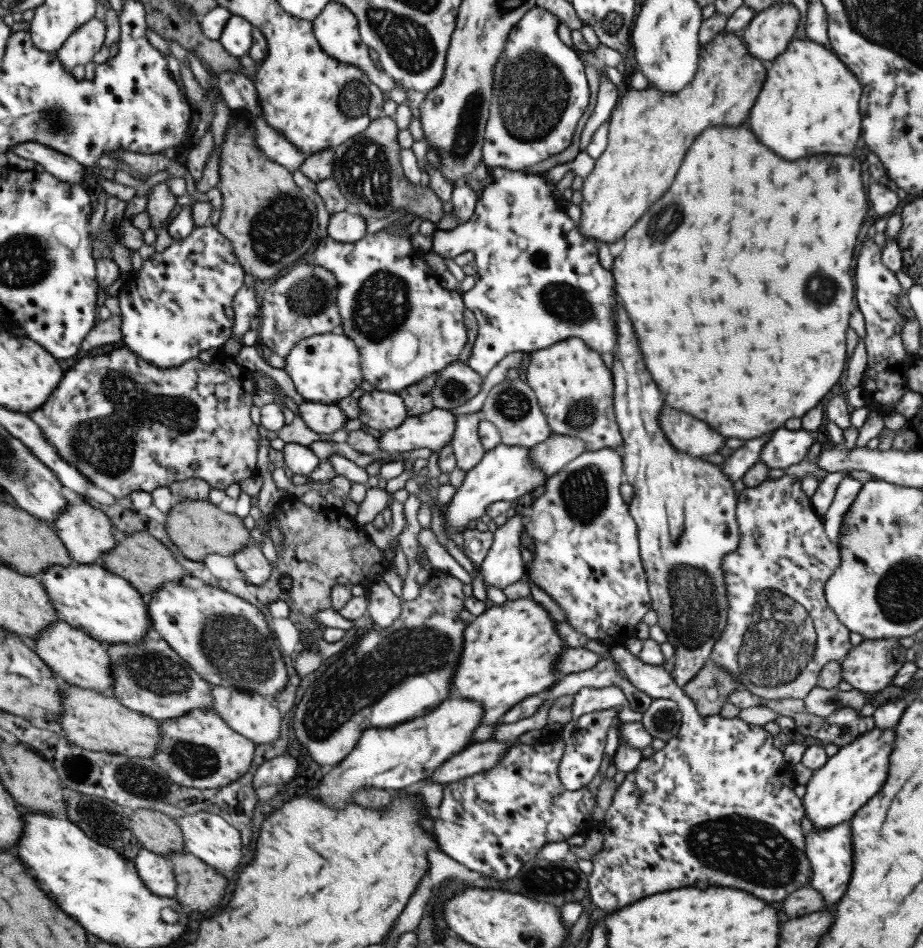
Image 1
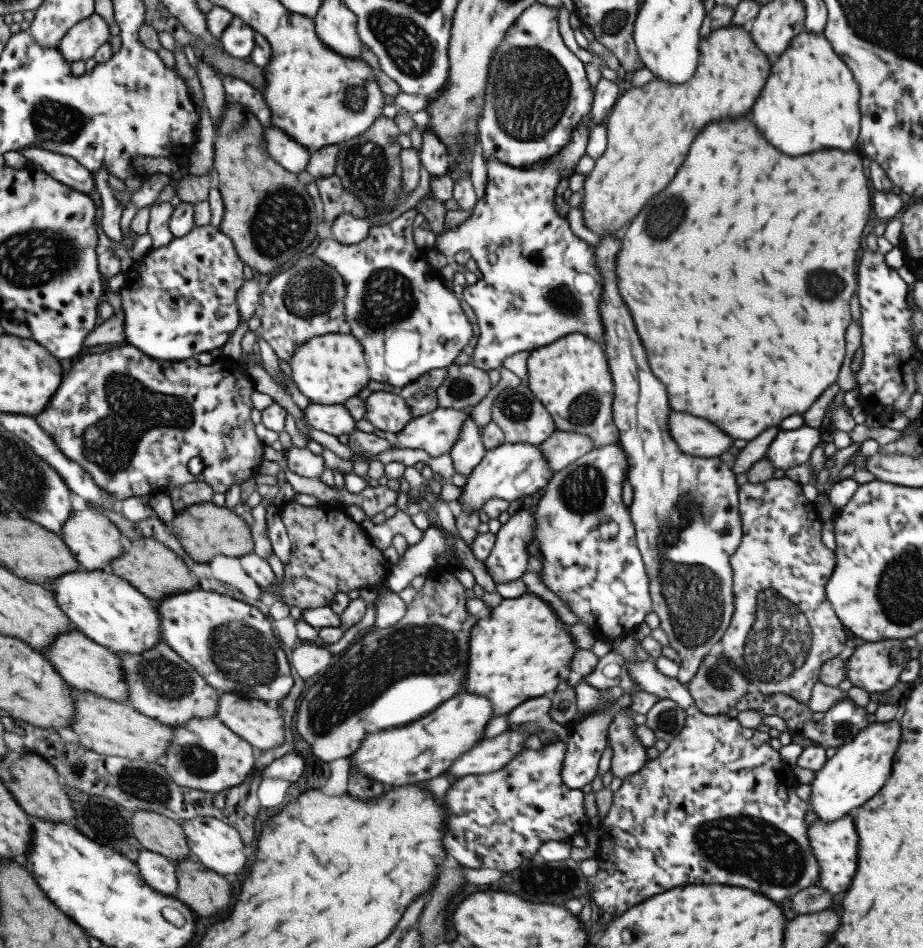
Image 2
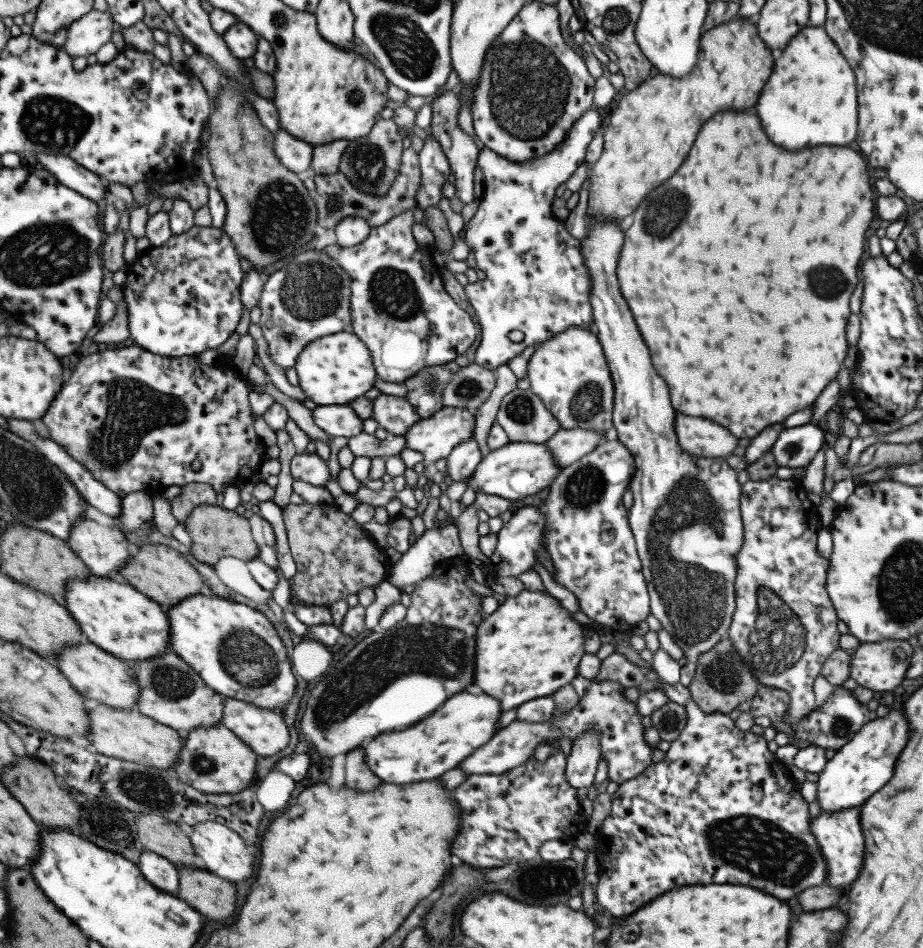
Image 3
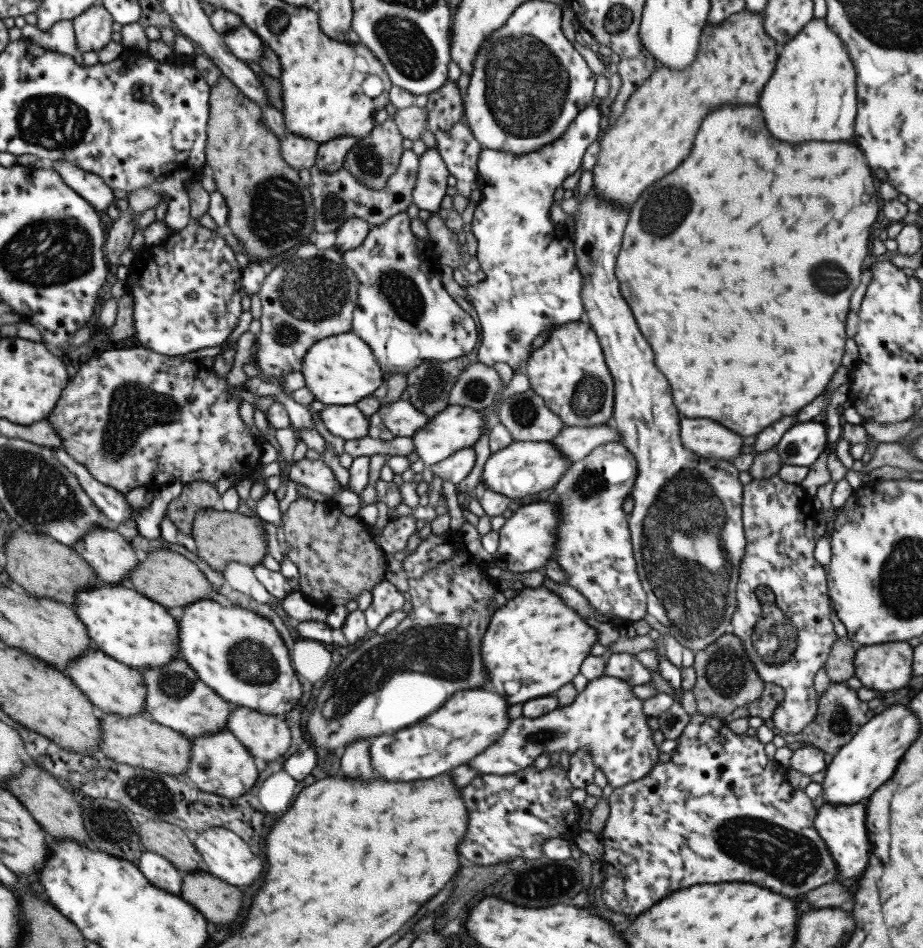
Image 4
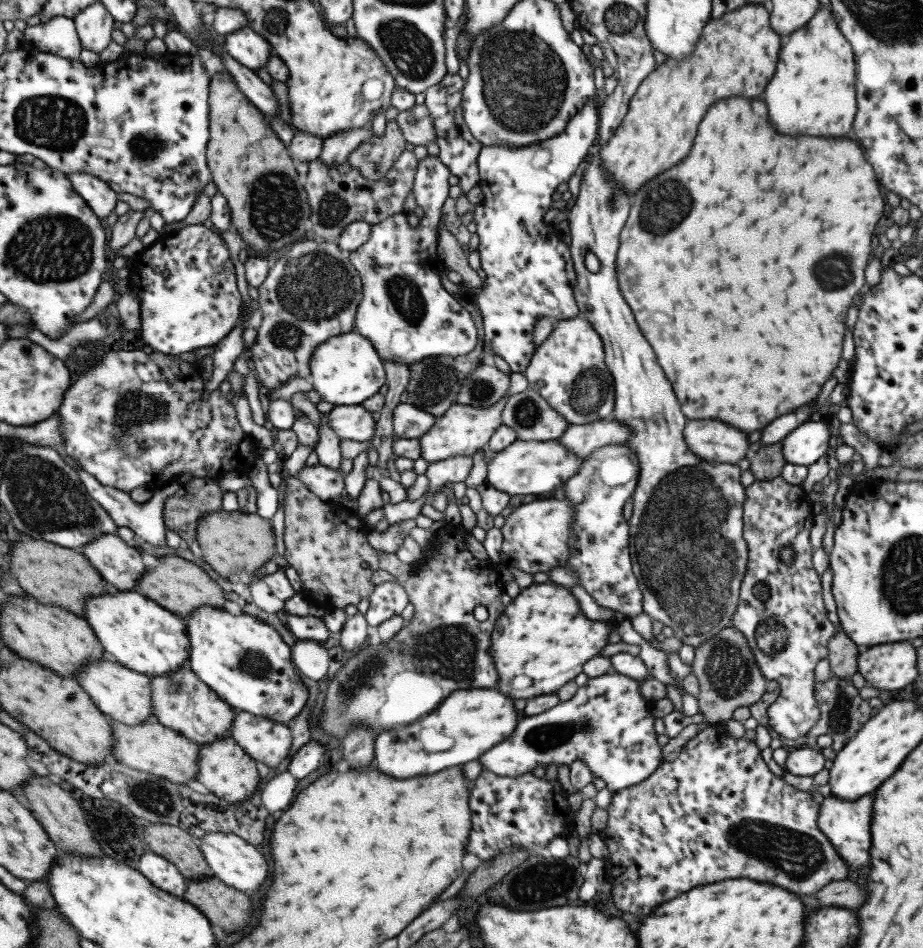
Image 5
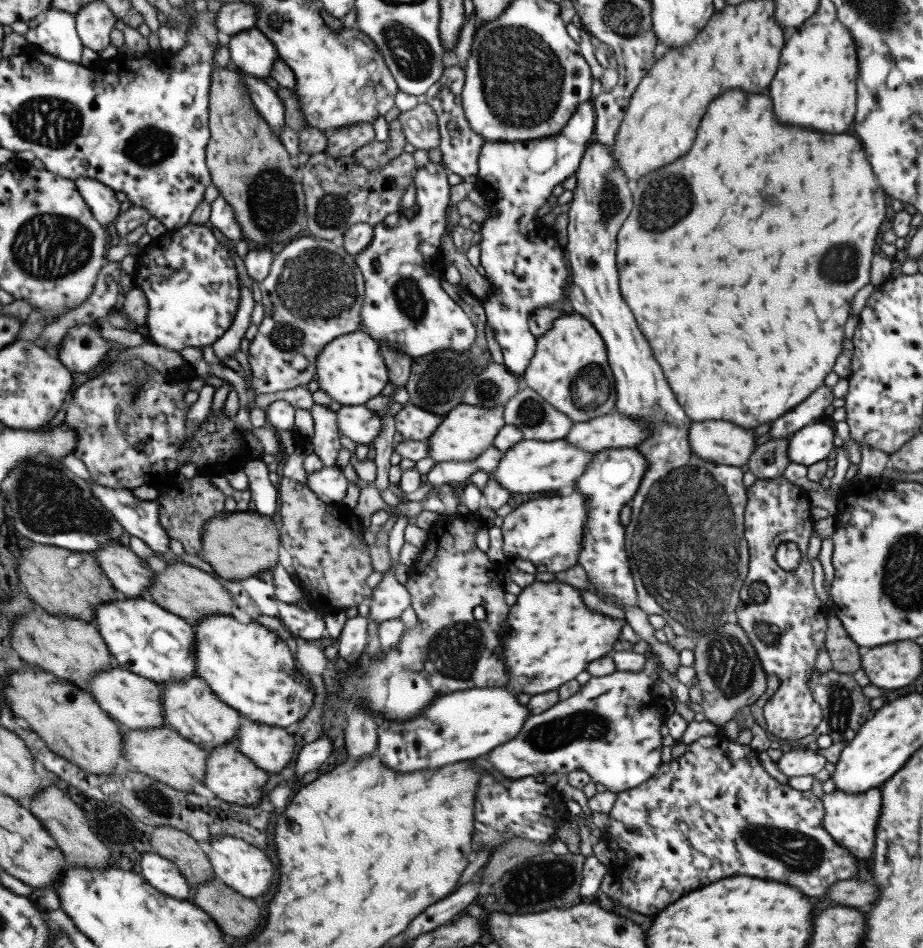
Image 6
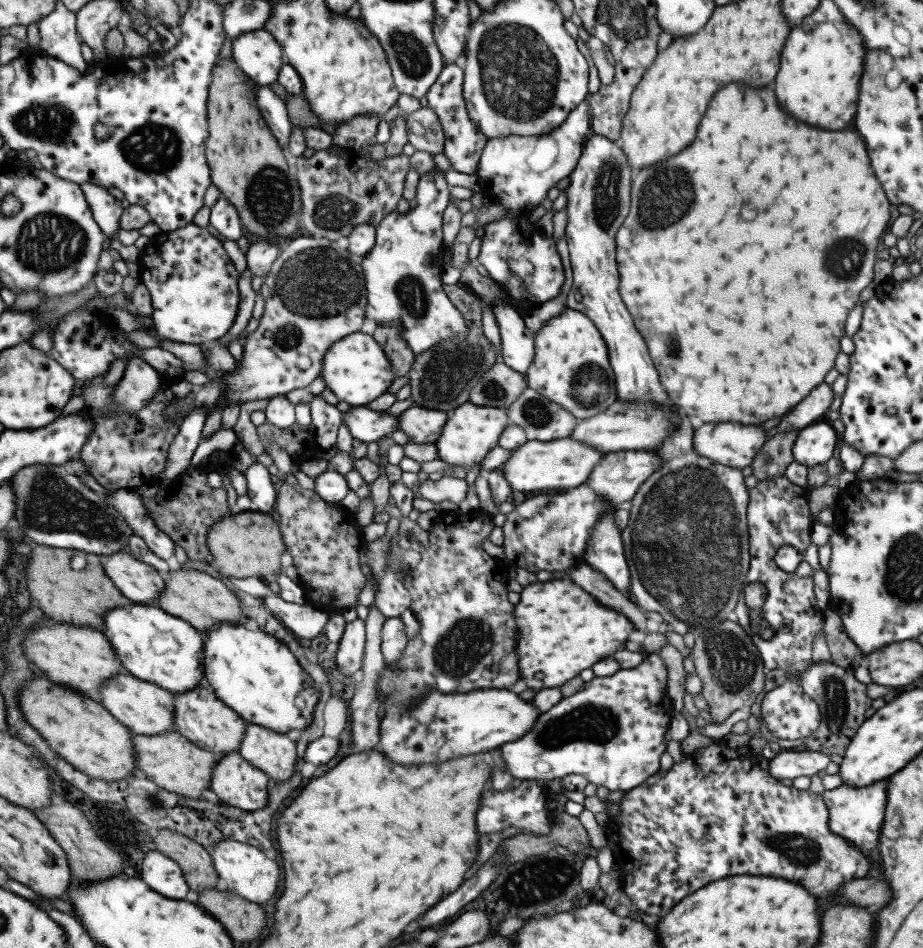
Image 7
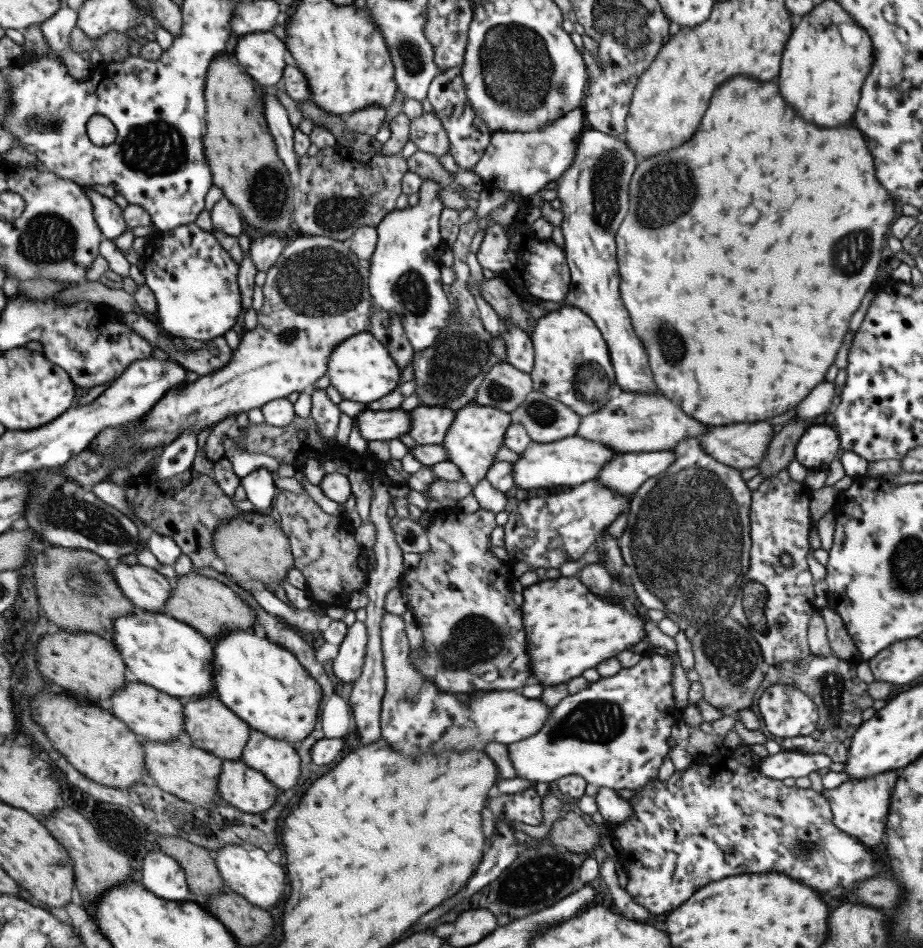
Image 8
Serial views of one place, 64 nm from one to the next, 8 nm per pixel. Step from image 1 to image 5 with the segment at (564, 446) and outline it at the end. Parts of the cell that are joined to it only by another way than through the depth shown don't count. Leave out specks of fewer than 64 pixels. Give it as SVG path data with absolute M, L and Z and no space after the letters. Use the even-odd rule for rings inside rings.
M616 418L600 419L588 424L569 425L558 438L569 451L585 459L591 452L608 445L626 445L633 432Z

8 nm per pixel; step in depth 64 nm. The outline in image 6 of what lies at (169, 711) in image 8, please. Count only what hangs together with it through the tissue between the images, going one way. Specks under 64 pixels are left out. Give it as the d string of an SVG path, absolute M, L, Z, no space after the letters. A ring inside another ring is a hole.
M114 664L108 670L101 670L90 679L89 685L95 702L105 713L110 715L124 728L132 730L150 730L160 728L166 724L164 709L162 707L163 696L160 686L155 682L140 677L130 670Z

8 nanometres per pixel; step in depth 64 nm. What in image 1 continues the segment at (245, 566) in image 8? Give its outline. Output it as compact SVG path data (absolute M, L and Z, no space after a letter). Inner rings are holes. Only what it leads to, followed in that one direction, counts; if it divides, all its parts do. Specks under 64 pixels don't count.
M208 500L176 501L169 514L161 518L172 542L186 558L196 562L203 563L209 554L214 553L232 557L251 541L243 519L224 512Z

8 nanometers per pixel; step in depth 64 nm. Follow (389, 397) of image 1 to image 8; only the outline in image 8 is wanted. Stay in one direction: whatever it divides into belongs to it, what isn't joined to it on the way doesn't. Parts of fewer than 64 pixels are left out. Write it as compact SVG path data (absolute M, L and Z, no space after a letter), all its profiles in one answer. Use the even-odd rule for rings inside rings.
M420 404L411 411L413 422L409 435L420 445L442 445L454 422L455 411L449 408L424 406Z

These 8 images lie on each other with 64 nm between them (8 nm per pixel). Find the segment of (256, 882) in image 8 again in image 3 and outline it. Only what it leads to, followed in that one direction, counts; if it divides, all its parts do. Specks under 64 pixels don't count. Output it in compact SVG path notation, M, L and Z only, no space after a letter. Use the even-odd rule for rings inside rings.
M206 822L192 826L191 845L195 853L204 860L205 869L220 878L236 882L244 882L248 878L252 878L254 870L256 870L256 858L248 853L248 846L240 835L218 822Z

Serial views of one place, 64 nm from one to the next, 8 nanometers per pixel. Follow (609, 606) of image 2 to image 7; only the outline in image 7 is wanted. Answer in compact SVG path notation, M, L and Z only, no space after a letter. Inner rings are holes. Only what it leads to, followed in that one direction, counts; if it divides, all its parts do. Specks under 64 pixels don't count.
M622 450L608 452L605 453L605 456L602 457L602 460L592 471L592 475L584 483L590 485L598 496L604 498L603 501L607 504L607 512L593 526L581 563L591 566L604 574L627 597L632 595L629 566L628 562L626 562L627 556L624 556L622 530L615 525L615 512L617 506L620 503L630 501L640 486L662 465L662 457L654 451Z

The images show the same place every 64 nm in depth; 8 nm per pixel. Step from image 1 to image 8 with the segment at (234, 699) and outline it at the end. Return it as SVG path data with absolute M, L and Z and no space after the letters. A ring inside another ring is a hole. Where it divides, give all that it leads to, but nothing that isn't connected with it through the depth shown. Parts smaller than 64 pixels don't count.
M251 728L250 738L248 738L248 743L244 747L241 760L254 770L260 771L271 783L282 790L300 787L301 758L298 757L293 744L282 741L280 738L272 738Z

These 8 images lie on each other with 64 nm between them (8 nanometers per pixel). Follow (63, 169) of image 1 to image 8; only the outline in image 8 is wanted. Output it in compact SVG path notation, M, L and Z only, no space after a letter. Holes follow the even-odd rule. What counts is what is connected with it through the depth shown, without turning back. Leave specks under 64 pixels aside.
M85 185L83 188L88 195L88 200L92 202L92 212L104 238L114 241L118 236L130 230L126 226L122 208L113 199L94 191L92 185Z

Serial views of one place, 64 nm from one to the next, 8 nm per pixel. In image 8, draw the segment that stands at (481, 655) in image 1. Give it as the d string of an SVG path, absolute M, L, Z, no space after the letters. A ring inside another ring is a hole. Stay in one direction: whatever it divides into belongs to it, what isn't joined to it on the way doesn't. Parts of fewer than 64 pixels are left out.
M576 575L550 580L542 578L538 583L524 588L523 597L521 613L527 636L525 649L531 660L531 674L541 686L568 683L580 676L584 670L616 657L623 650L632 650L635 644L647 639L644 629L646 621L638 613L626 605L608 601L603 596L594 594Z

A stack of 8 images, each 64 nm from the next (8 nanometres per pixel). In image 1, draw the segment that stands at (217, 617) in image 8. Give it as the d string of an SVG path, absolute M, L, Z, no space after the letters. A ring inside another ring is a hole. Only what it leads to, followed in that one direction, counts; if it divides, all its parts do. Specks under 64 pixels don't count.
M146 532L126 533L126 539L104 554L101 564L106 570L125 578L143 596L153 594L167 582L181 582L187 570L174 558L172 551Z

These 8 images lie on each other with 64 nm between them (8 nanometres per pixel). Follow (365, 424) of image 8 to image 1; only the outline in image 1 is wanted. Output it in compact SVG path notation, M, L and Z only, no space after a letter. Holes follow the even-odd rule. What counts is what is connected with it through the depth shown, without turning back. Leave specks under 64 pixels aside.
M303 401L298 405L298 414L310 430L328 436L342 430L349 418L336 405Z

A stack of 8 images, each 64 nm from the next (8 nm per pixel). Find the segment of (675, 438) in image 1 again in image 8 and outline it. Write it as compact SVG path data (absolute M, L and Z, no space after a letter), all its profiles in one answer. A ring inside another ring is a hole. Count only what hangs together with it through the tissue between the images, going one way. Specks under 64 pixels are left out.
M769 421L728 424L728 426L709 425L709 430L700 438L700 444L704 452L726 466L741 471L746 468L757 468L774 438L775 433L772 427Z

